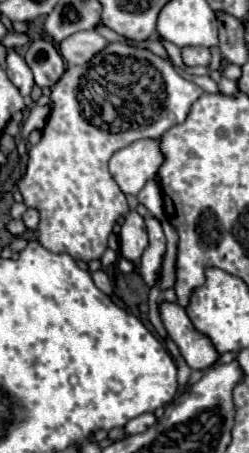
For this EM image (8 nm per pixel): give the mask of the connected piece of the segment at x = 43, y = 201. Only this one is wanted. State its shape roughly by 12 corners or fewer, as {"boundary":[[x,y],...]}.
{"boundary":[[111,42],[51,88],[17,184],[39,244],[99,260],[129,211],[109,158],[203,90]]}

